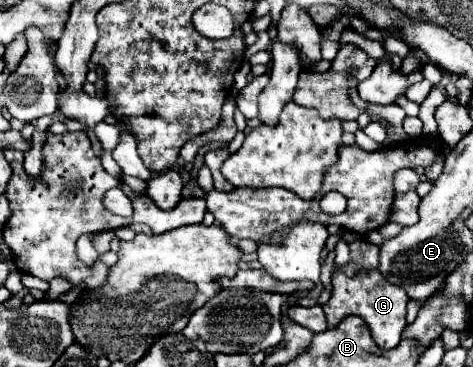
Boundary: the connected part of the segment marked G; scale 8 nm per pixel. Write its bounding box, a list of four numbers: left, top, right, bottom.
[324,269,410,349]

